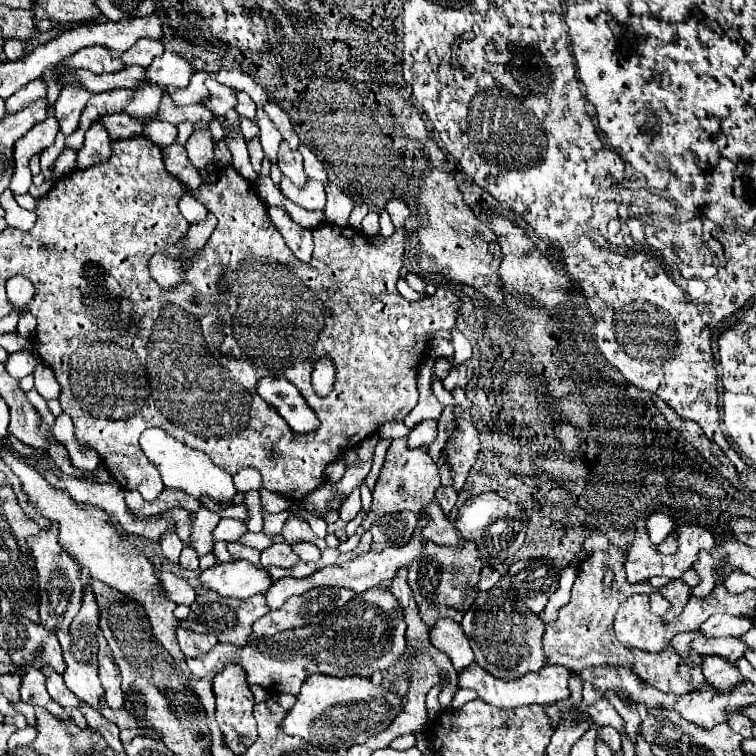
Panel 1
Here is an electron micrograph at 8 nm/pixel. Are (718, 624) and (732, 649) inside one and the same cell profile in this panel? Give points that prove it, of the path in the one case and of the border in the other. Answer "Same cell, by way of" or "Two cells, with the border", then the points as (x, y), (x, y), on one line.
Two cells, with the border (699, 635), (709, 639), (721, 637), (739, 638)

